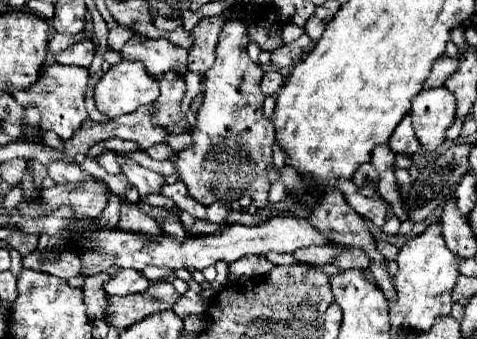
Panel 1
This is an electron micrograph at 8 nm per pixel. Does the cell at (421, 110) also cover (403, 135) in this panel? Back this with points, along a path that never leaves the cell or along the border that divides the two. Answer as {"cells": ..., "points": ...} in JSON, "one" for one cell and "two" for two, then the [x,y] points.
{"cells":"two","points":[[411,113],[414,132],[415,135],[418,137],[419,145],[422,145],[422,151]]}

